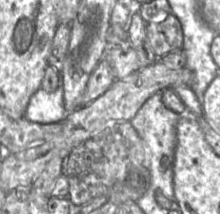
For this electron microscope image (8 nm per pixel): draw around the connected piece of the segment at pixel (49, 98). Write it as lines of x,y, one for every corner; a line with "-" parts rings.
61,74
58,87
53,92
47,92
41,87
31,96
24,117
29,121
48,124
62,121
66,117
64,108
64,86

